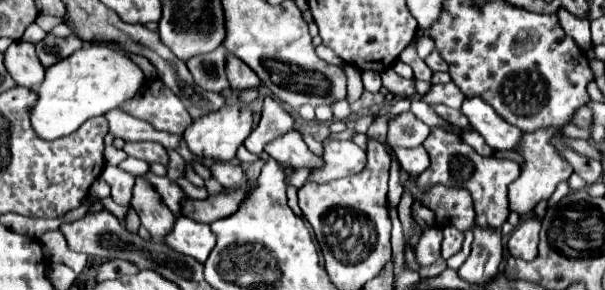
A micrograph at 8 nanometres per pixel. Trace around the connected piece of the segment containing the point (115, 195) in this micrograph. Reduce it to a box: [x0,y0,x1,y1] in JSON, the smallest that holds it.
[101,166,135,206]

